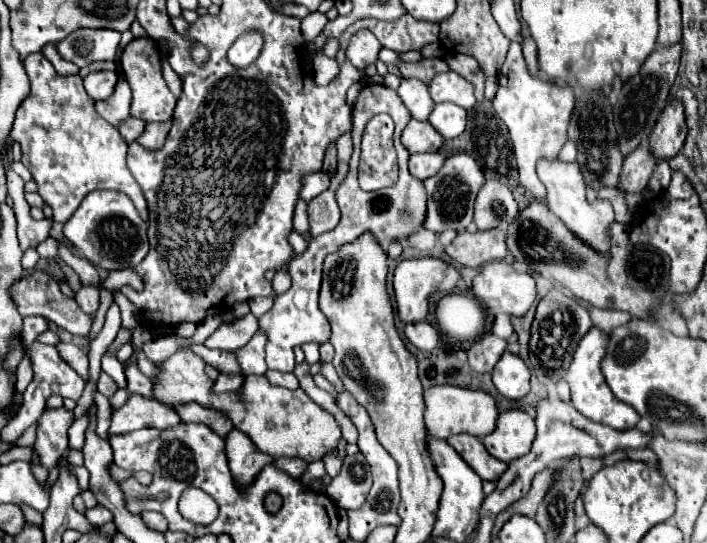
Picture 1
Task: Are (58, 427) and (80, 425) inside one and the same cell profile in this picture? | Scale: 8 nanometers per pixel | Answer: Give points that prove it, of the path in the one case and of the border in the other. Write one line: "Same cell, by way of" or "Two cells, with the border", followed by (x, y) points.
Two cells, with the border (69, 450), (68, 430), (70, 429), (70, 426), (72, 426), (72, 424), (75, 422), (75, 420)

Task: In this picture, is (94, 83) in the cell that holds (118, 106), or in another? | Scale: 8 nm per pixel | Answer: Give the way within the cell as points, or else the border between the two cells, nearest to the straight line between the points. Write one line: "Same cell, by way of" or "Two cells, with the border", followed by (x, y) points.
Two cells, with the border (95, 101), (107, 100), (108, 98), (110, 98), (110, 96), (112, 96), (116, 84), (119, 80), (119, 72)

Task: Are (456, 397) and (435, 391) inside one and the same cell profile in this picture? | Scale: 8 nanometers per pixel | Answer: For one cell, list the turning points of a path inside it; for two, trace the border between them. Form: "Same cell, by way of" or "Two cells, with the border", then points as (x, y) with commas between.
Same cell, by way of (446, 391)

